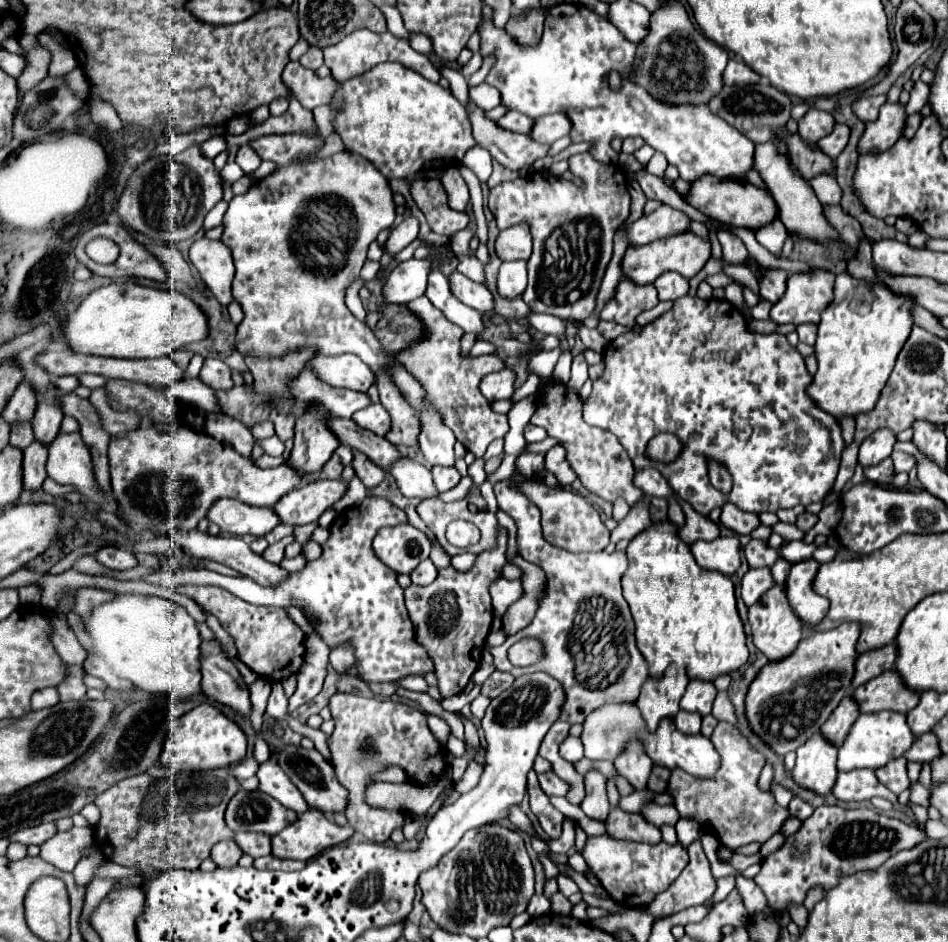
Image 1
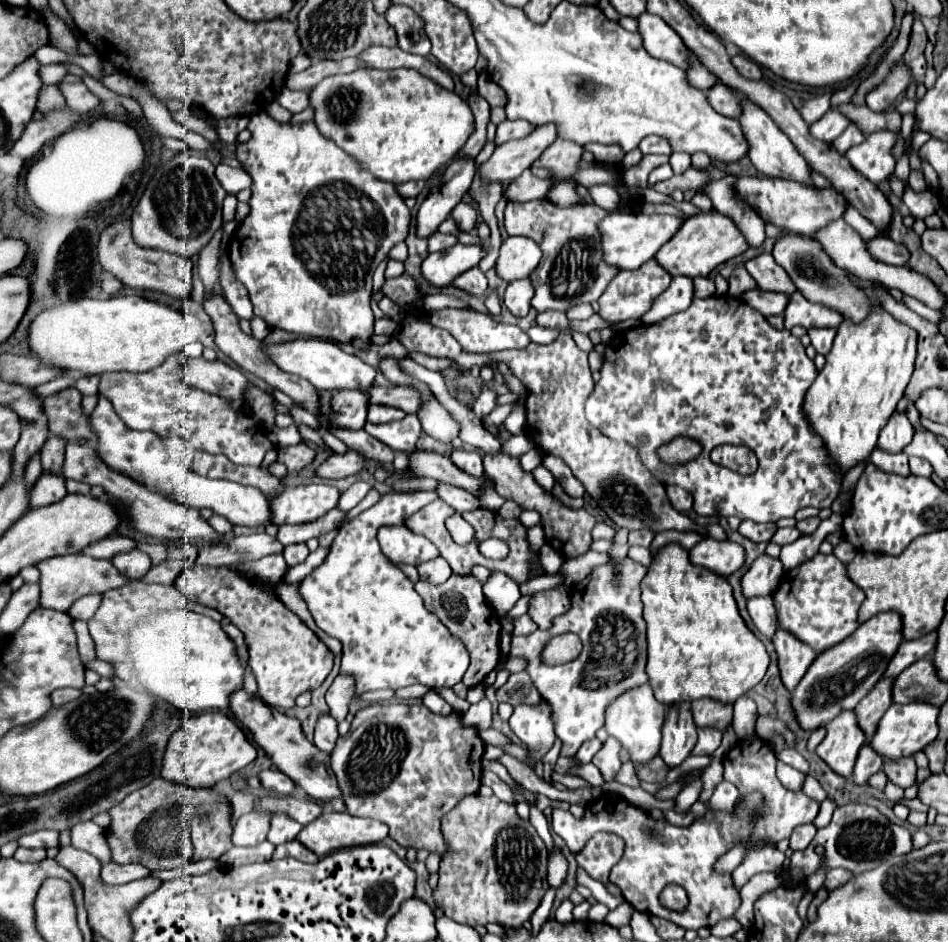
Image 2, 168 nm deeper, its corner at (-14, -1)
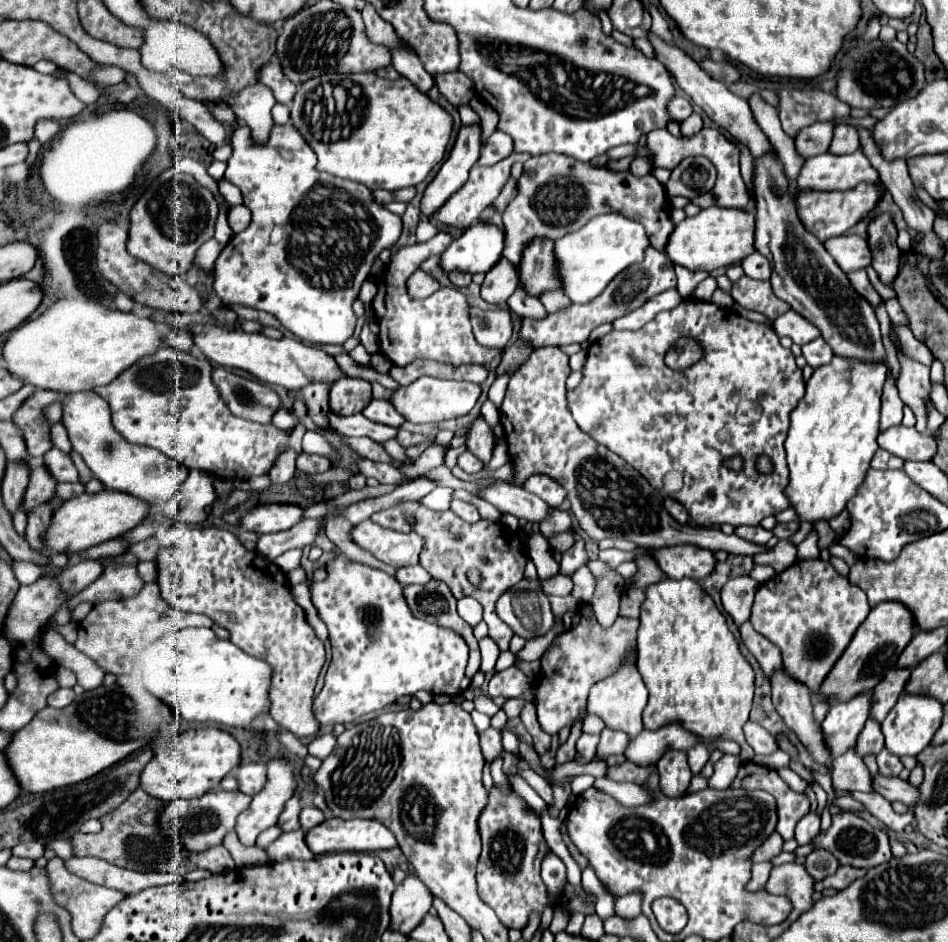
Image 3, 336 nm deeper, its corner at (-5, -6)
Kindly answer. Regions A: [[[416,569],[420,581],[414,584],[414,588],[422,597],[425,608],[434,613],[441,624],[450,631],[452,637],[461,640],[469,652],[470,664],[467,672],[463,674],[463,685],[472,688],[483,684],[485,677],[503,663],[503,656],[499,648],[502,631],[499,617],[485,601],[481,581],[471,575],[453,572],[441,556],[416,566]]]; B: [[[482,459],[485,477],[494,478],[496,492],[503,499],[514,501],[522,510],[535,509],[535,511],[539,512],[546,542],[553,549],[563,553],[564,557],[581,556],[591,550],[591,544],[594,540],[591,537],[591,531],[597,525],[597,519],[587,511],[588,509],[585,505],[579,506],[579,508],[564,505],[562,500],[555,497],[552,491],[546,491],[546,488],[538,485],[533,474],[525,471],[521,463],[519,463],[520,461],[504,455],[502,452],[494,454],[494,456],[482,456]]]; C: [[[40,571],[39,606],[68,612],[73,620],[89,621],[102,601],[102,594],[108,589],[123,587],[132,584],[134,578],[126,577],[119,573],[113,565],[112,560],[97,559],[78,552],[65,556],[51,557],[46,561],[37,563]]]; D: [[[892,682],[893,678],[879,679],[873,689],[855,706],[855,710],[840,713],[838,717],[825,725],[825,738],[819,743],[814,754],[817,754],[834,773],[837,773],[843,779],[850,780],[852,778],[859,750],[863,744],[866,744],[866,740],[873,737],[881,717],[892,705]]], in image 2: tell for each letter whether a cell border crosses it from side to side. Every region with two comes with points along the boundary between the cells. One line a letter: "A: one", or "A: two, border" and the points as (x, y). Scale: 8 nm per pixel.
A: two, border (454, 572), (439, 584), (420, 580)
B: one
C: two, border (101, 594), (91, 592), (80, 596), (68, 608), (68, 611)
D: two, border (854, 710), (856, 724), (866, 739)

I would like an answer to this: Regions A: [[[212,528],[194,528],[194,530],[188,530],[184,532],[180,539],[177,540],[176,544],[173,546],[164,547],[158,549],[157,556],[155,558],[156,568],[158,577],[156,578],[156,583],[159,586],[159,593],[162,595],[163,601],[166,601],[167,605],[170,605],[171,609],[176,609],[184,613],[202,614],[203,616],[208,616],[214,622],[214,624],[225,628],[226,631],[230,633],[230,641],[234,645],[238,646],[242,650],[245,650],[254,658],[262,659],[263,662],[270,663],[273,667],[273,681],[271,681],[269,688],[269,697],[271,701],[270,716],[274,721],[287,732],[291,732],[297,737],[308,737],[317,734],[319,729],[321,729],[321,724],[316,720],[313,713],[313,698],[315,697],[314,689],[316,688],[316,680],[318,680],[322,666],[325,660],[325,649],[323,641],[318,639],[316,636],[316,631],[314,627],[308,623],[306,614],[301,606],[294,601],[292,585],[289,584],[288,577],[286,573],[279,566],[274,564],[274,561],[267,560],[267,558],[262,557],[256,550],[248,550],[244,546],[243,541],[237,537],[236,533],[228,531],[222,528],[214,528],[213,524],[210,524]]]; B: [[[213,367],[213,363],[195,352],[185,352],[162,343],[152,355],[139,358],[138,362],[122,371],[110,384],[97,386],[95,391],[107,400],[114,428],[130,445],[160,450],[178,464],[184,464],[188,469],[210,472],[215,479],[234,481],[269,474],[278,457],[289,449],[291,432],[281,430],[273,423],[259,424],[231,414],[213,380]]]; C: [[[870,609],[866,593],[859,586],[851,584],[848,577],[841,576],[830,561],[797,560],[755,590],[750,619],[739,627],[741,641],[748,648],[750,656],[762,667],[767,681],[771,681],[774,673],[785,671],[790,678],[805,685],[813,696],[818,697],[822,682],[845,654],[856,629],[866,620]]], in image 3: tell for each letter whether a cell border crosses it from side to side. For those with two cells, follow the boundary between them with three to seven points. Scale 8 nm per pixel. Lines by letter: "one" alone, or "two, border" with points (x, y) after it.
A: one
B: one
C: two, border (749, 621), (754, 629), (766, 637), (779, 650), (783, 670)

